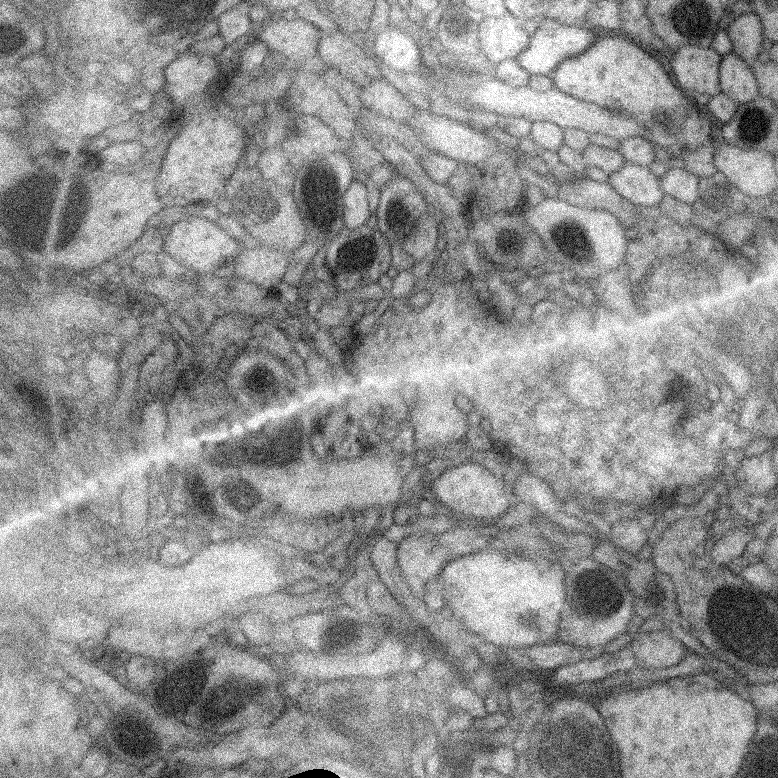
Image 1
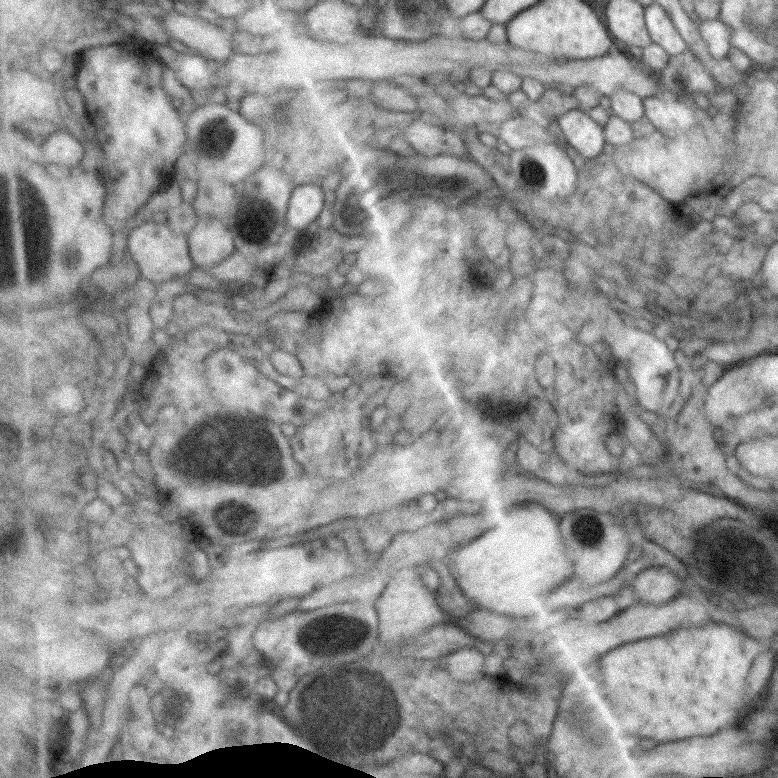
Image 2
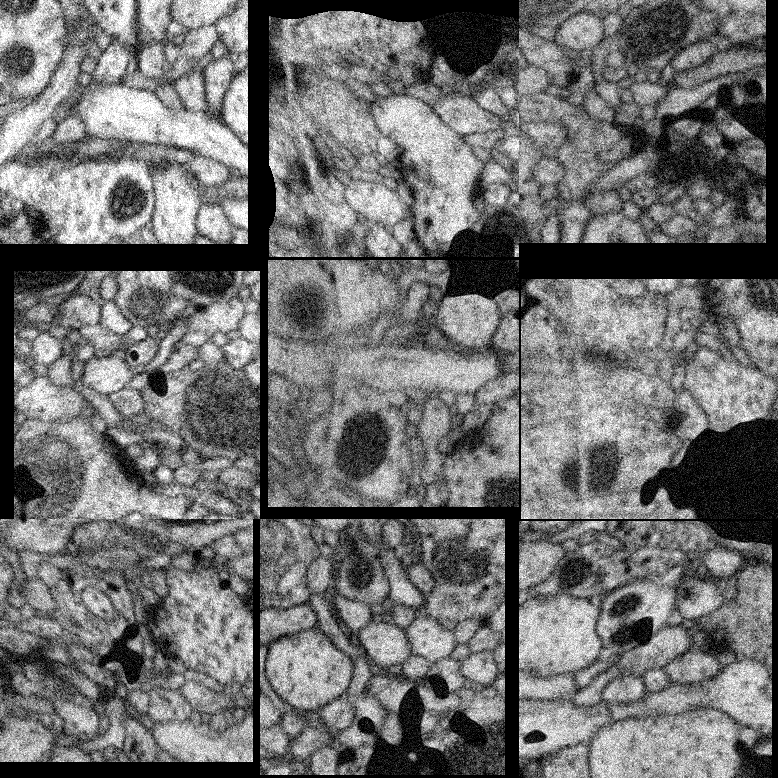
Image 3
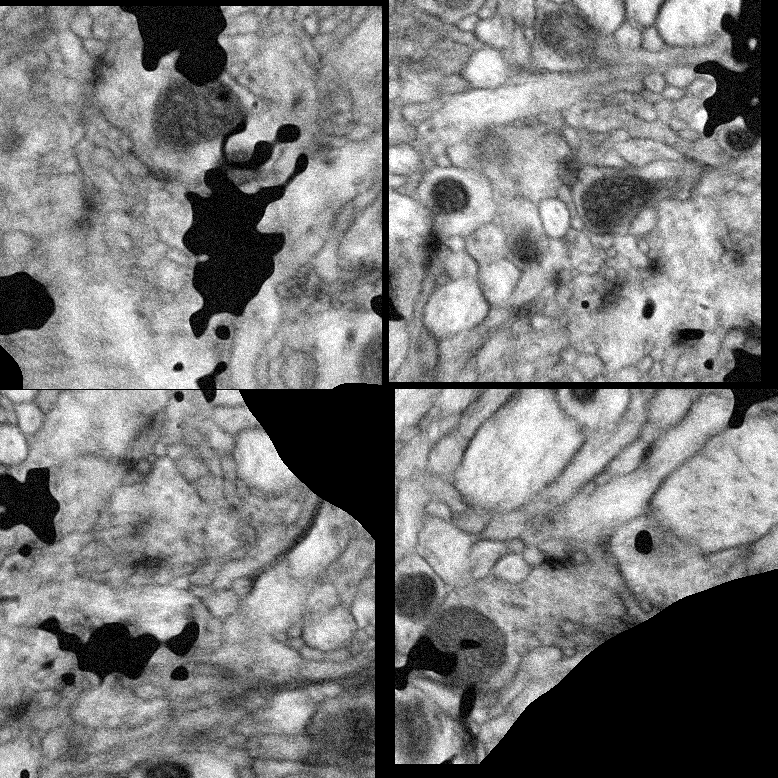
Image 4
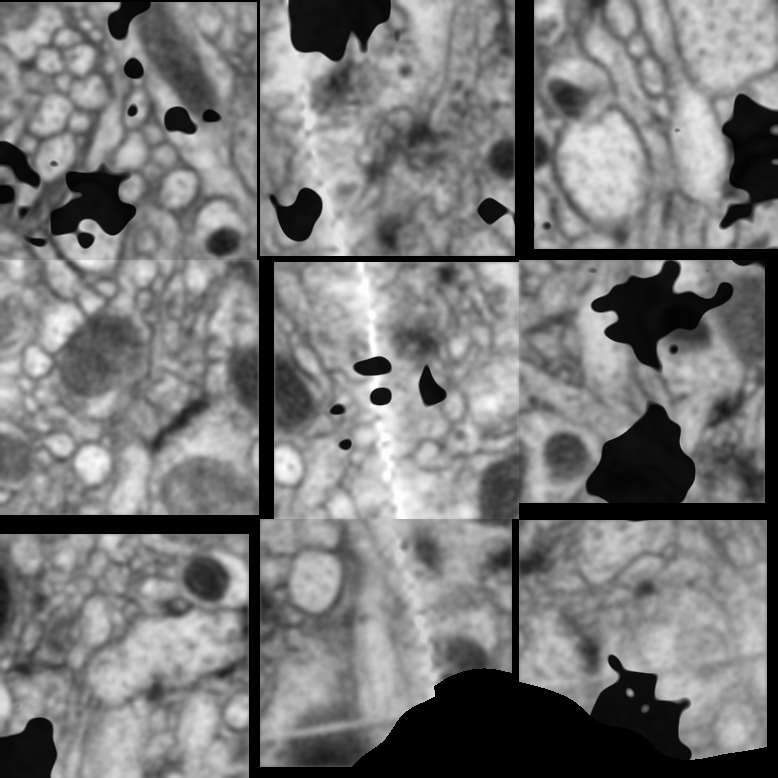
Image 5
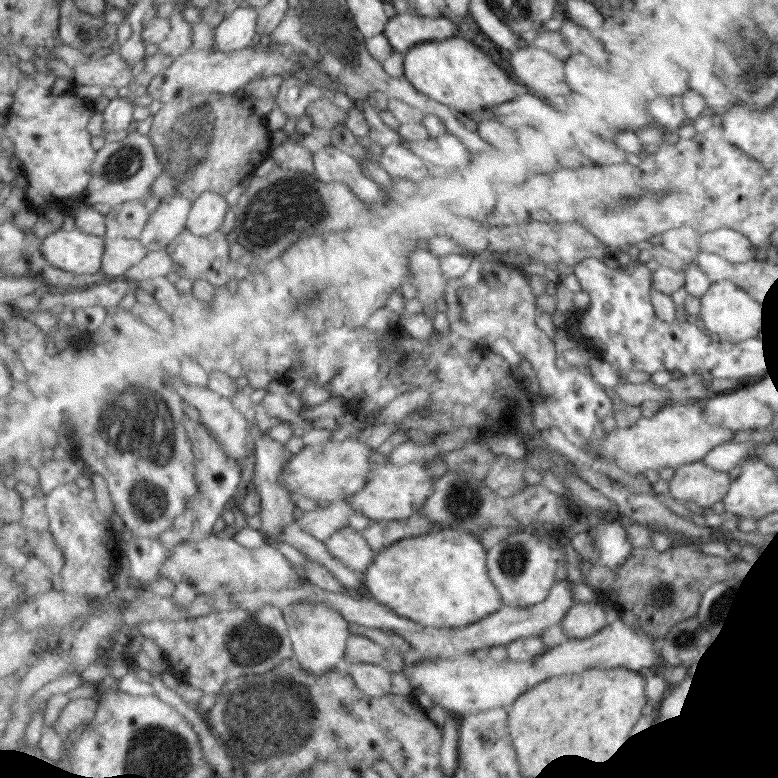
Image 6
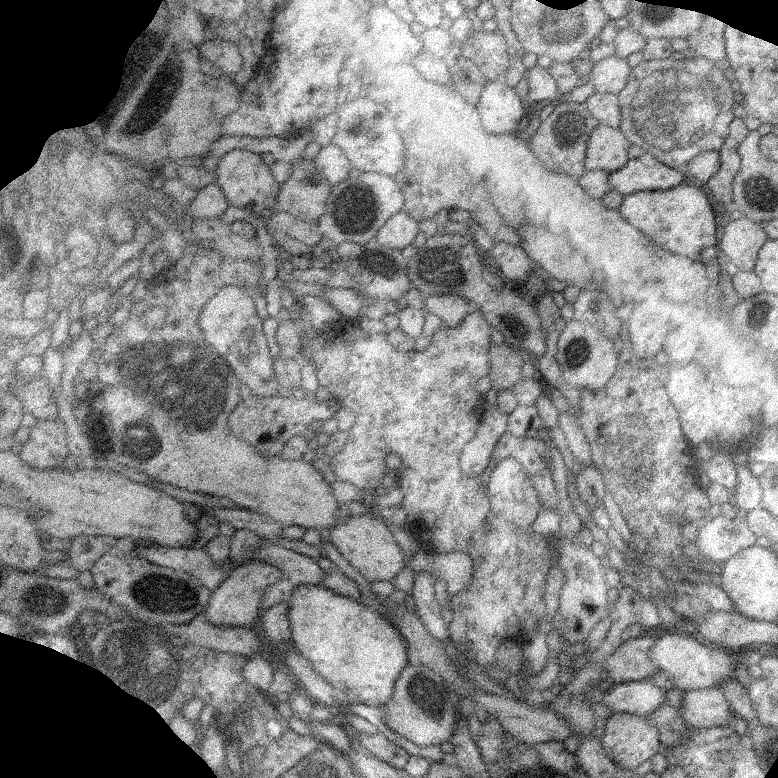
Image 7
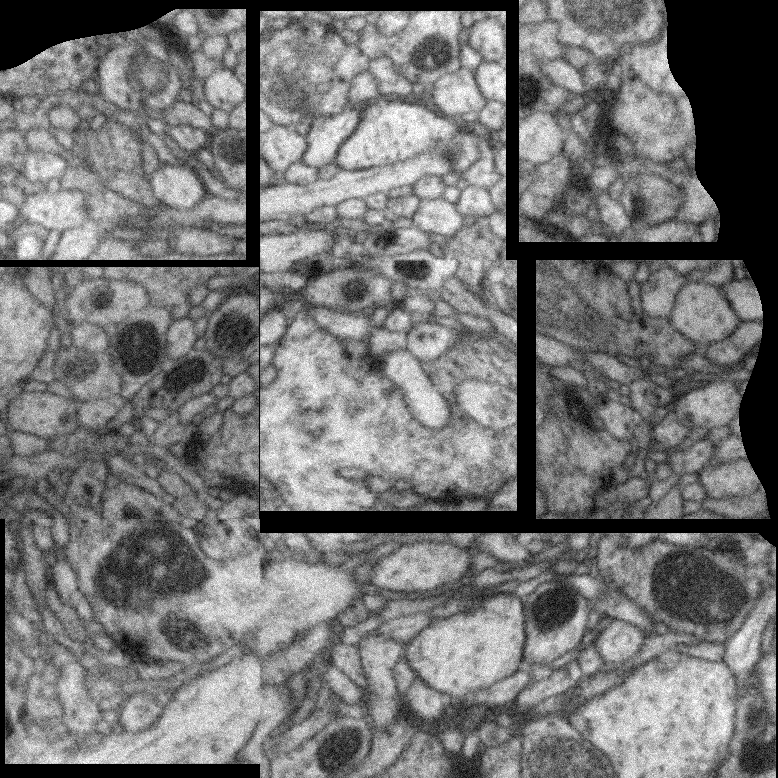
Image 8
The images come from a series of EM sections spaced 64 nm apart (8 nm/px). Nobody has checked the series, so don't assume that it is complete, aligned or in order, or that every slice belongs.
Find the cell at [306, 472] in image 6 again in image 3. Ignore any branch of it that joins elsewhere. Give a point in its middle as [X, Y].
[14, 746]

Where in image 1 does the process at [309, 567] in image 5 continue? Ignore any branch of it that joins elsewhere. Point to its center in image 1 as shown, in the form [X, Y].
[203, 248]

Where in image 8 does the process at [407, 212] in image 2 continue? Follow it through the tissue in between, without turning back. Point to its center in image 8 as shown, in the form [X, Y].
[270, 330]

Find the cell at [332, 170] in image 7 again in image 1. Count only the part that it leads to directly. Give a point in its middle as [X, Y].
[276, 163]

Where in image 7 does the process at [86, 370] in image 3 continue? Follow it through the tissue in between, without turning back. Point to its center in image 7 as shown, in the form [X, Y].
[502, 112]

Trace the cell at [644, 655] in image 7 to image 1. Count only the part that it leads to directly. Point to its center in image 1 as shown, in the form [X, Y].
[754, 477]

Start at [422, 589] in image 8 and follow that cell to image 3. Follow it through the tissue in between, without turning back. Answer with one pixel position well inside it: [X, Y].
[531, 566]

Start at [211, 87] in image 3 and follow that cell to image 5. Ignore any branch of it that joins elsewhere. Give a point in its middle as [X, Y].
[569, 220]

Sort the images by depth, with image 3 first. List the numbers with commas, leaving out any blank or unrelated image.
3, 5, 6, 4, 2, 7, 8, 1

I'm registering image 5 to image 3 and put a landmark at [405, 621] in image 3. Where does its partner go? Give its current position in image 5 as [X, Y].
[31, 140]

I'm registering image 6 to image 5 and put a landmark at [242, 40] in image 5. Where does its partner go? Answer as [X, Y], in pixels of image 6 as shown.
[649, 265]

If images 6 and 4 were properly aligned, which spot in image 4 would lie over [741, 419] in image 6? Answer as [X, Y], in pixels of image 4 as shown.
[325, 553]

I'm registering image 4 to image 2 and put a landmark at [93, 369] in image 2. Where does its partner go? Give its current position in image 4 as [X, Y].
[46, 104]

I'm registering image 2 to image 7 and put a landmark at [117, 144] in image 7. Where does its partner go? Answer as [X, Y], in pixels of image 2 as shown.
[34, 297]

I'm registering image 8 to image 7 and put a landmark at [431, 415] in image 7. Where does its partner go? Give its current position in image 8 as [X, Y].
[338, 418]

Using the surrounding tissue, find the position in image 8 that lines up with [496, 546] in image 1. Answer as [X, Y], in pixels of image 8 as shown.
[454, 608]

